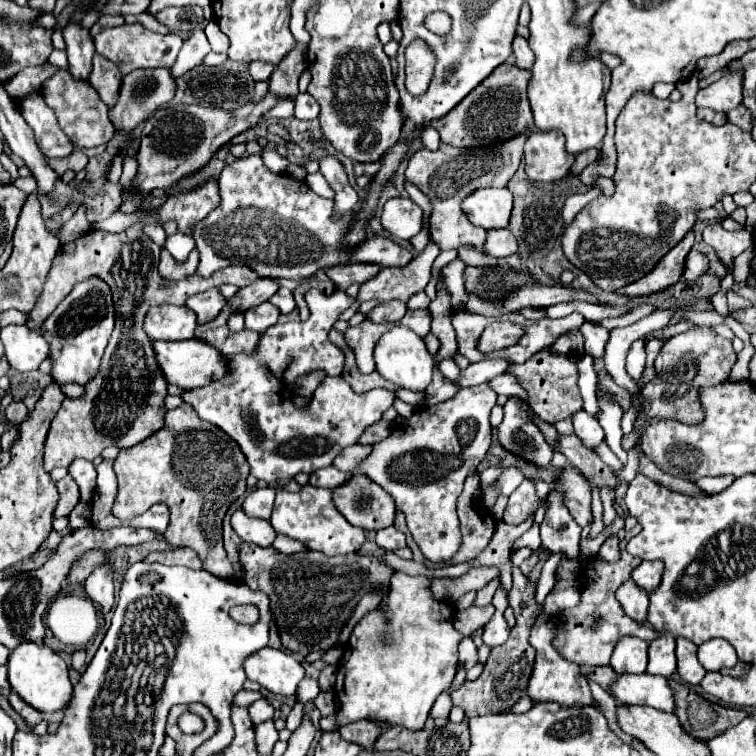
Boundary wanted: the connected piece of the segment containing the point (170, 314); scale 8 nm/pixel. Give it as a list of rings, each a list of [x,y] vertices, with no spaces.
[[[157,305],[145,317],[145,331],[155,341],[191,339],[197,325],[193,309],[177,305]]]

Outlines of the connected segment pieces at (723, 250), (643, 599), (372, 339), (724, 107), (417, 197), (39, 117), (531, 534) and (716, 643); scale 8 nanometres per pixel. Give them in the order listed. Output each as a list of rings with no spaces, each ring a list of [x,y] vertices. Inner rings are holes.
[[[711,223],[703,231],[703,241],[717,251],[723,263],[729,263],[753,245],[753,233],[745,227],[741,231],[725,231],[721,223]]]
[[[633,579],[625,581],[619,589],[617,589],[617,601],[621,603],[623,611],[635,619],[637,623],[645,623],[647,621],[647,609],[649,609],[649,595],[643,593],[643,589],[639,585],[635,585]]]
[[[363,321],[357,327],[351,327],[345,331],[345,341],[355,353],[355,361],[361,373],[371,373],[375,369],[373,361],[373,347],[379,341],[379,337],[389,329],[391,325],[373,325],[369,321]]]
[[[741,73],[725,75],[713,85],[701,89],[695,97],[697,107],[707,107],[713,111],[731,111],[741,103]]]
[[[405,183],[405,189],[407,189],[407,193],[409,193],[409,197],[421,207],[423,210],[423,223],[428,223],[431,217],[431,212],[433,211],[433,207],[431,207],[431,203],[429,203],[429,199],[415,187],[415,185],[411,185],[411,183]]]
[[[35,93],[19,103],[21,115],[25,117],[27,125],[35,133],[37,145],[41,145],[41,153],[45,157],[67,157],[73,151],[71,141],[57,125],[57,117],[53,109],[45,103],[41,93]]]
[[[533,524],[532,527],[517,539],[511,546],[511,550],[519,550],[524,547],[535,551],[541,546],[540,528],[538,524]]]
[[[725,639],[705,641],[697,651],[697,659],[707,671],[719,671],[723,667],[733,667],[739,661],[735,655],[735,649]]]

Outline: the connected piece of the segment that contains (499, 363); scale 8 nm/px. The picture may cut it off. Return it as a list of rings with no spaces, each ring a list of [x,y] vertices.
[[[483,359],[479,363],[471,363],[467,369],[461,371],[457,385],[459,387],[473,387],[491,381],[493,377],[501,375],[509,367],[507,361],[503,359]]]

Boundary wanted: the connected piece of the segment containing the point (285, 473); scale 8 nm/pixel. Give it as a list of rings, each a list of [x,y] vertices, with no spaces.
[[[311,289],[305,299],[311,309],[307,321],[285,321],[269,327],[255,353],[229,357],[229,375],[207,387],[183,393],[183,401],[191,403],[203,421],[217,425],[241,445],[251,465],[251,475],[265,483],[289,481],[297,473],[329,467],[337,453],[355,445],[361,433],[379,421],[381,413],[395,399],[395,394],[384,388],[357,395],[343,377],[325,377],[305,407],[293,405],[293,390],[288,388],[297,375],[317,369],[323,369],[327,375],[341,375],[343,351],[327,335],[339,313],[353,303],[353,297],[347,297],[339,289],[333,295],[321,295],[317,289]]]

